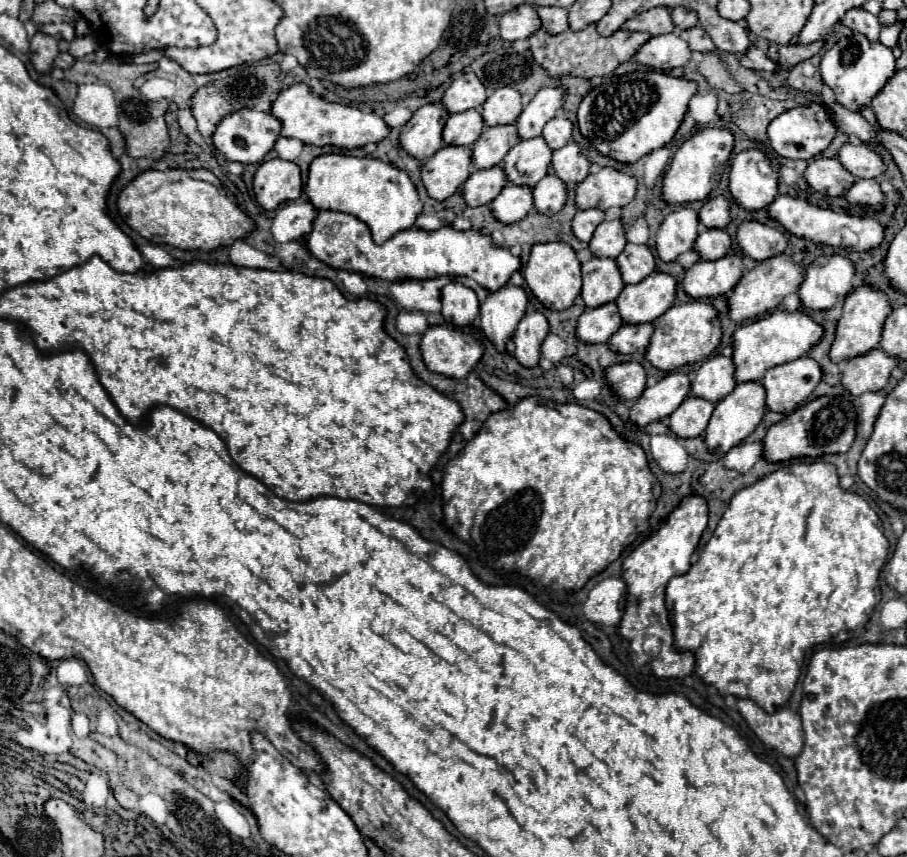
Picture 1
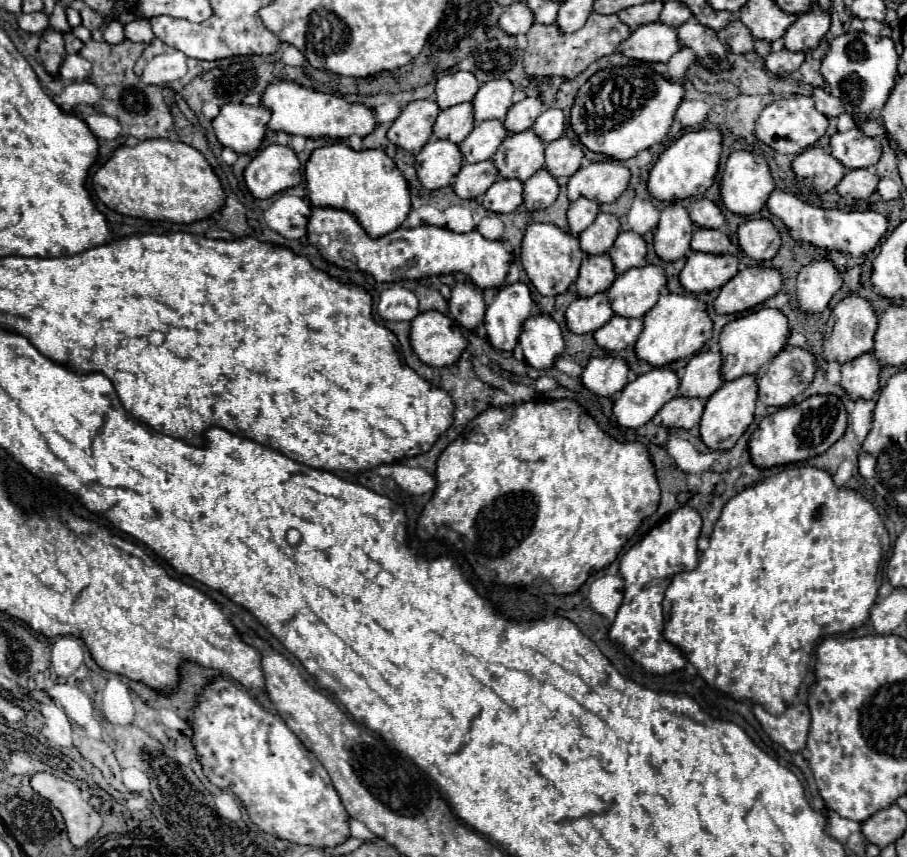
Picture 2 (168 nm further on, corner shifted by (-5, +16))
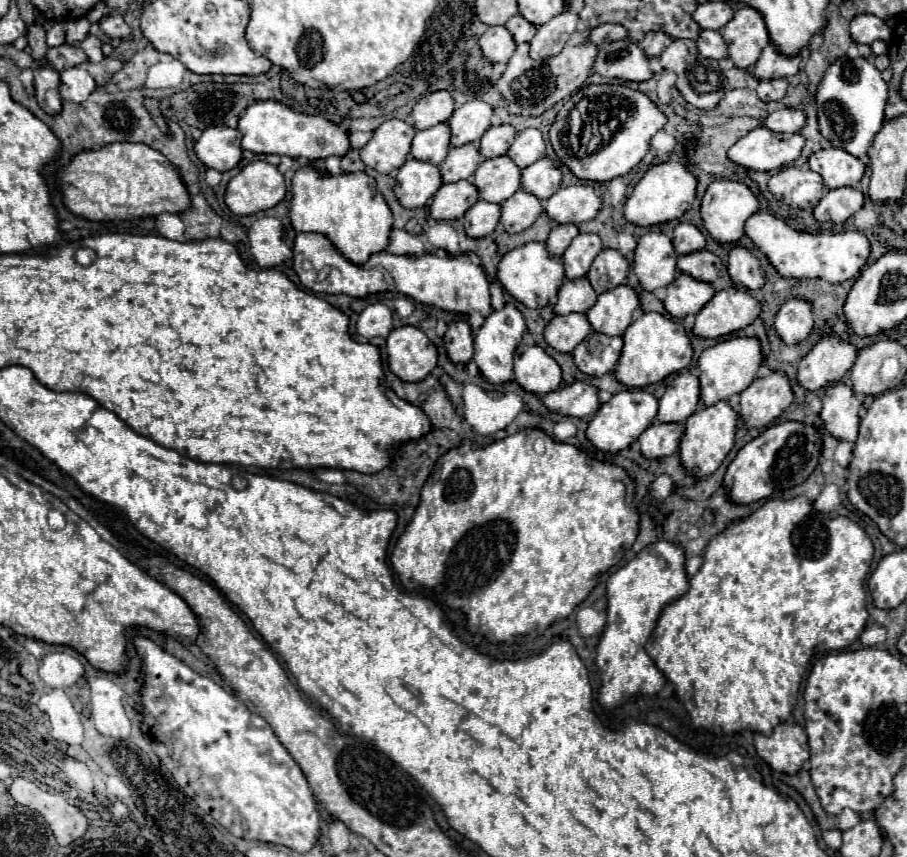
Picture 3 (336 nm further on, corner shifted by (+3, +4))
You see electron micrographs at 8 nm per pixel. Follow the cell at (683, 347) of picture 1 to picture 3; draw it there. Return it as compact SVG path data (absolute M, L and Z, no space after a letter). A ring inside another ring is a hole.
M642 312L624 332L624 348L614 370L618 382L628 388L644 388L648 384L656 384L666 376L688 368L692 362L692 344L680 322L672 320L668 314L660 312Z

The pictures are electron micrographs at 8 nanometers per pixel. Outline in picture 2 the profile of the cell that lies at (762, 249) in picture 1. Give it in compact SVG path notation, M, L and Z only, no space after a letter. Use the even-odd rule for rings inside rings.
M748 220L738 228L740 250L752 260L772 260L780 250L780 234L770 220Z

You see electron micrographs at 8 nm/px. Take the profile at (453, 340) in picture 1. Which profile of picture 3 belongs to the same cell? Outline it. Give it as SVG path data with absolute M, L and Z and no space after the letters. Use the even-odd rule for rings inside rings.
M414 326L394 328L386 338L390 370L404 382L420 382L438 366L438 350L432 340Z

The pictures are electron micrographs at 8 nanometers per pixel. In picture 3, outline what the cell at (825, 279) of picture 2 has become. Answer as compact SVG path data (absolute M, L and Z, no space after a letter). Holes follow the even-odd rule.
M800 296L788 298L780 312L776 314L774 320L776 332L782 336L786 344L796 344L804 340L812 328L814 328L814 318L812 318L812 308L808 300L802 300Z

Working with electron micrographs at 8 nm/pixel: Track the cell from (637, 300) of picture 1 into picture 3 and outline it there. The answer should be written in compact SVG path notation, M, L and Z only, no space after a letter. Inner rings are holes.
M620 284L614 290L600 294L598 302L586 312L586 316L596 332L602 332L606 336L622 336L638 312L638 292L628 284Z

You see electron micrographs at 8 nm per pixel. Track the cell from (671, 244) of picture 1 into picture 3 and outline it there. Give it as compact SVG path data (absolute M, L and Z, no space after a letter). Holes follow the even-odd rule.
M652 230L638 238L634 252L634 272L644 290L668 286L676 278L676 260L672 236Z

